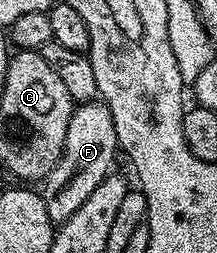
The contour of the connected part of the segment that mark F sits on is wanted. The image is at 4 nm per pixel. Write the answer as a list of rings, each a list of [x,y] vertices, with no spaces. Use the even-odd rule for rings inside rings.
[[[95,100],[75,105],[68,120],[68,136],[64,136],[62,158],[44,179],[40,190],[44,208],[48,208],[48,216],[55,224],[67,222],[72,212],[76,212],[76,208],[80,208],[80,204],[92,196],[96,184],[103,182],[107,174],[115,169],[114,154],[118,153],[116,124],[112,124],[112,112],[105,102]]]

